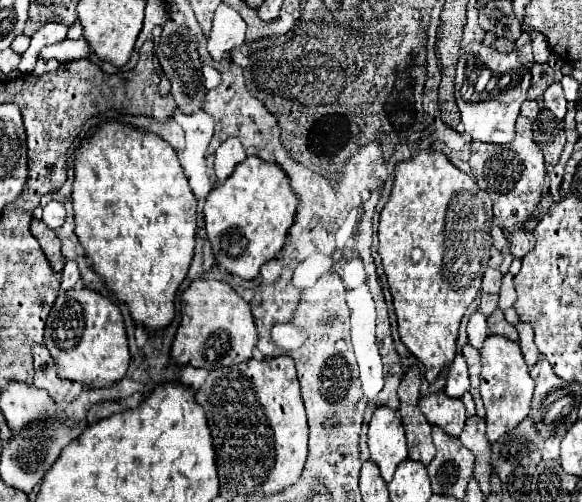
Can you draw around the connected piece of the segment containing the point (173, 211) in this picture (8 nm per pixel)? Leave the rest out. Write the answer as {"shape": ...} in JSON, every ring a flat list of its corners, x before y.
{"shape":[[112,121,106,123,98,129,94,129,92,137,86,139,82,143,82,147,76,151,76,163,74,163,74,171,76,171,76,179,74,179,74,191,72,191,72,203,74,203,74,221,76,221,76,235,86,251,86,257,90,257,92,261,92,269,104,279,104,285,108,291,112,291,116,295,118,301,126,303,132,315,134,325,144,325,146,331,154,333,158,329,164,329,170,325,170,321,174,319,174,301,176,301,176,293,178,287,182,285,182,281,186,279,192,255,194,255,194,245,196,245,196,197,188,185,188,177,184,175,182,165,178,163,178,155,176,151,162,141,158,135,154,133,144,133,132,127,122,127,120,123]]}

